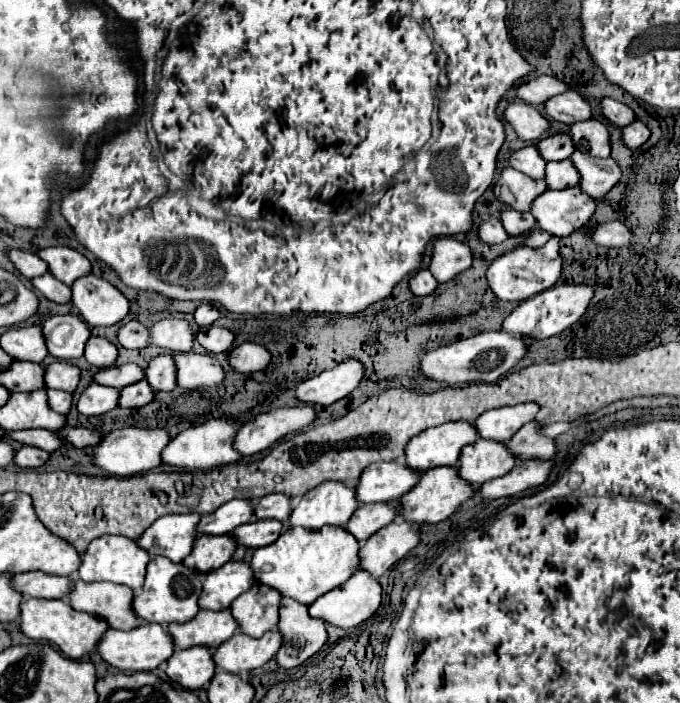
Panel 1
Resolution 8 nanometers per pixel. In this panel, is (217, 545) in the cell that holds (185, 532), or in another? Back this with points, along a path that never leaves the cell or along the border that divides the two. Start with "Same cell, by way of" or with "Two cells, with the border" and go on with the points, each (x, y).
Two cells, with the border (183, 562), (184, 558), (188, 556), (190, 552), (193, 552), (192, 548), (194, 547), (195, 541), (197, 540), (198, 534)

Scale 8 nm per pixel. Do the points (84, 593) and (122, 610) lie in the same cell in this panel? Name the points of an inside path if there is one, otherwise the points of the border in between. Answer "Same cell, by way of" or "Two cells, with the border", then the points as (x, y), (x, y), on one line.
Same cell, by way of (101, 601)

